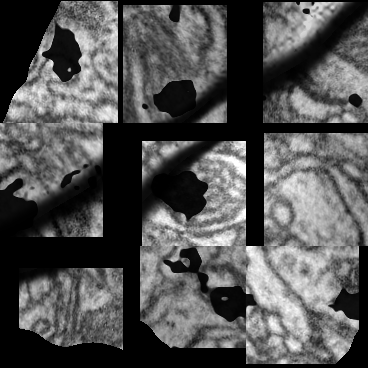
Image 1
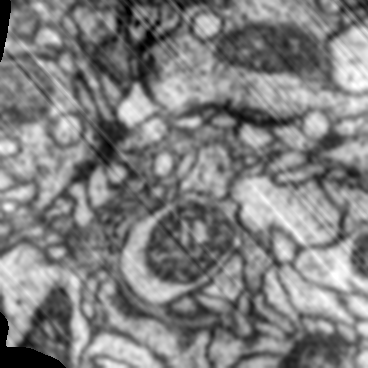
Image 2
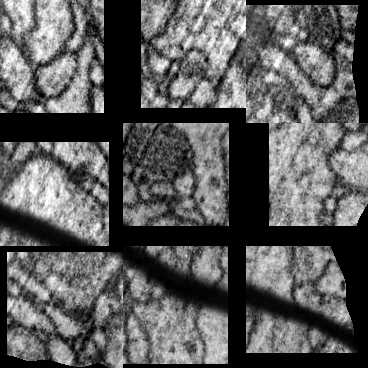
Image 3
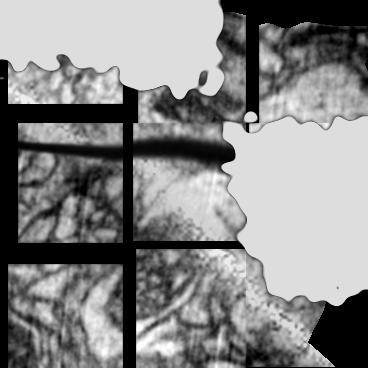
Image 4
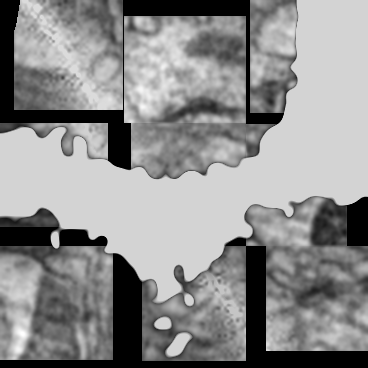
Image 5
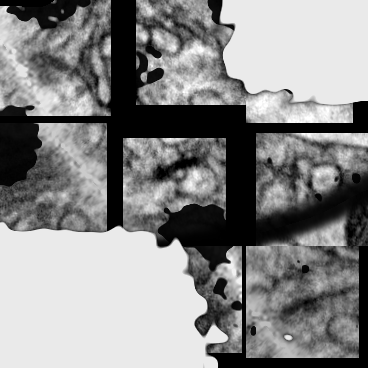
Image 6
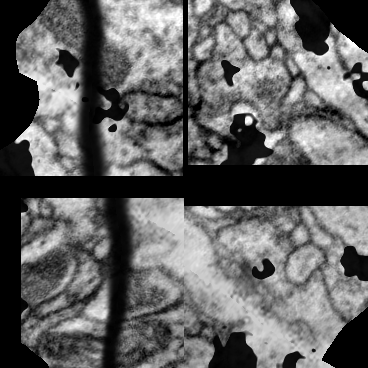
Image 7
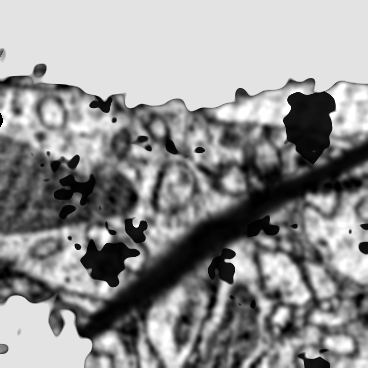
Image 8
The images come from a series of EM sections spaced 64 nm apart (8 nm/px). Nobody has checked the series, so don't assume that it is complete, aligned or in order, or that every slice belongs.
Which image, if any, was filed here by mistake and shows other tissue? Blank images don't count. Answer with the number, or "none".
3

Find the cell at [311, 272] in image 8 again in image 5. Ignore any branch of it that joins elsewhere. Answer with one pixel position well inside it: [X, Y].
[343, 253]

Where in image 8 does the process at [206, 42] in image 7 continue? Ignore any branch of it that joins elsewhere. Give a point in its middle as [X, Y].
[157, 127]

